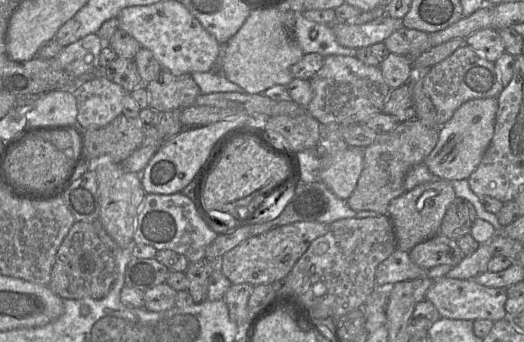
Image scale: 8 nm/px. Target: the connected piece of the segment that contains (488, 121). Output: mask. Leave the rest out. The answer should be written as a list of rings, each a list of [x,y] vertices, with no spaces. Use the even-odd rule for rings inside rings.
[[[496,98],[473,99],[462,104],[452,118],[438,129],[438,141],[430,155],[424,162],[431,173],[436,177],[447,180],[467,180],[480,164],[494,135],[494,126],[498,103]]]

